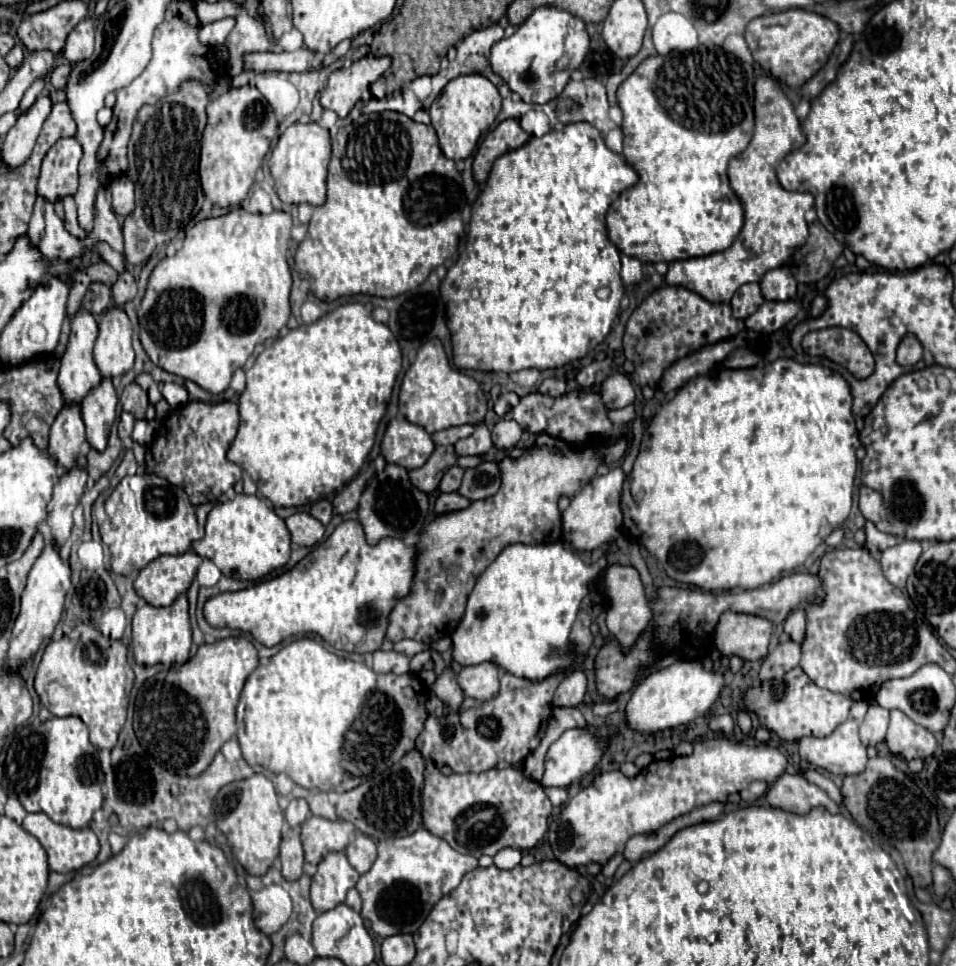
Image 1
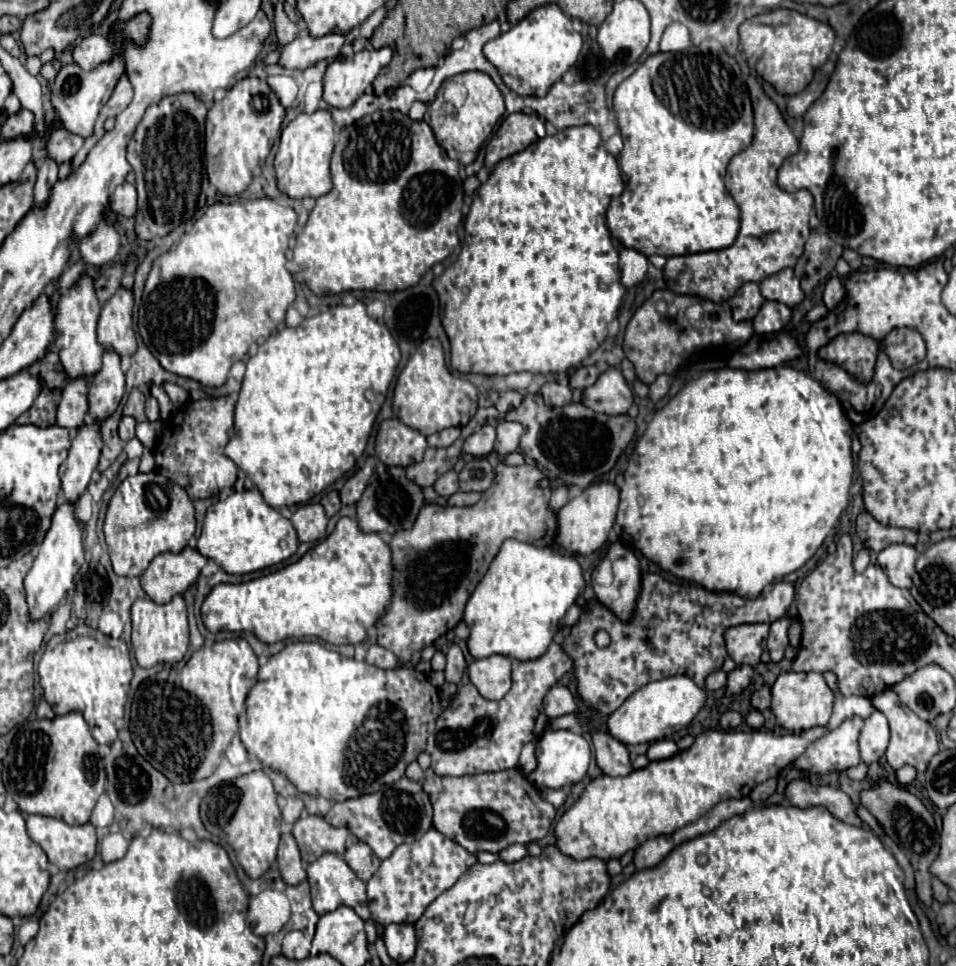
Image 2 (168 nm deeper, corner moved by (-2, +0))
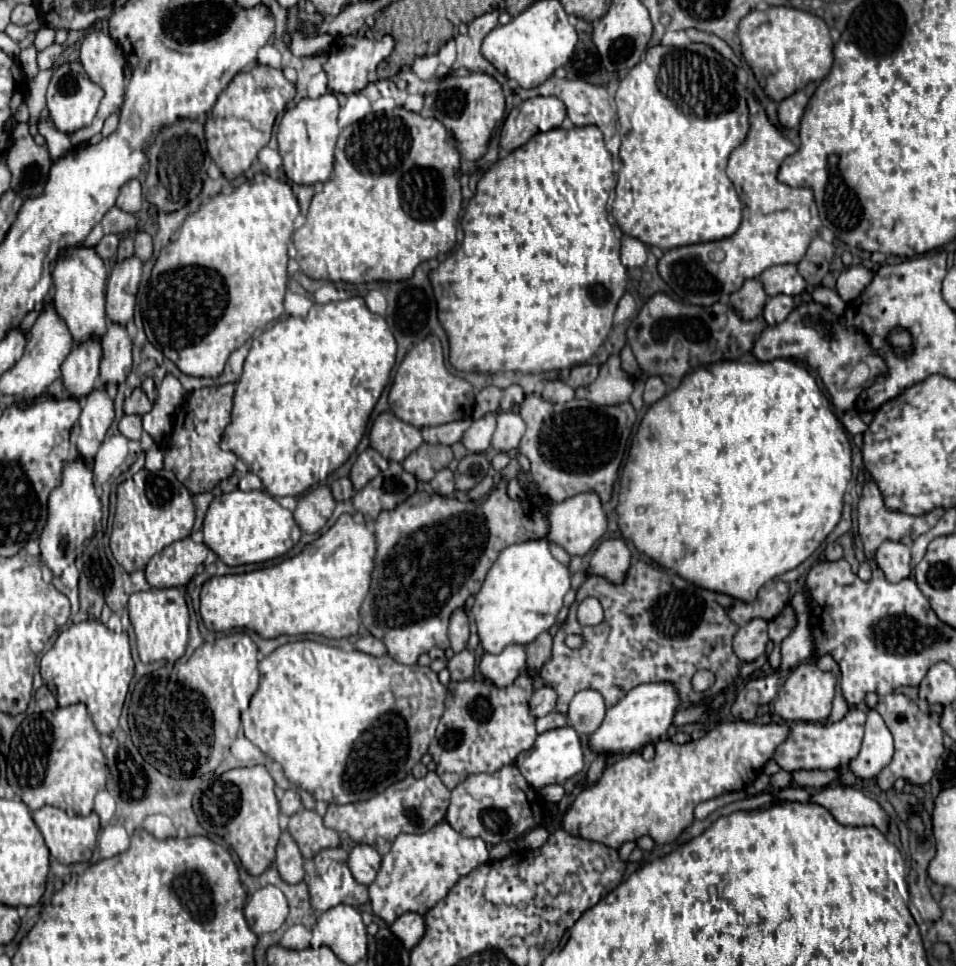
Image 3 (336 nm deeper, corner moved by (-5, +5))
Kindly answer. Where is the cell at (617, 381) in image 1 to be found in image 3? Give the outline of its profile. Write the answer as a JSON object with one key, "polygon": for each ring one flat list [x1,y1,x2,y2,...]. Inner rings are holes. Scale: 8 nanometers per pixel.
{"polygon":[[612,355,600,365,600,375,588,387,576,389,578,399,588,399,596,405,618,405,626,403,632,393,632,379,620,365,620,357]]}

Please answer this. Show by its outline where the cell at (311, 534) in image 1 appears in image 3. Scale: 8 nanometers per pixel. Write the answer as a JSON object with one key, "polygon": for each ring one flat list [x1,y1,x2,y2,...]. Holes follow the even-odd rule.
{"polygon":[[318,487,304,495,294,511,294,519,302,533,318,533,330,519,334,505,336,503,330,493,330,487]]}

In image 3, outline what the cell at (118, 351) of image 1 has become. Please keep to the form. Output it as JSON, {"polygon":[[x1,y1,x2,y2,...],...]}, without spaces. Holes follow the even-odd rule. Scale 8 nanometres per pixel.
{"polygon":[[138,257,114,265,106,287,106,317,112,323,126,325,132,319,140,277,142,261]]}

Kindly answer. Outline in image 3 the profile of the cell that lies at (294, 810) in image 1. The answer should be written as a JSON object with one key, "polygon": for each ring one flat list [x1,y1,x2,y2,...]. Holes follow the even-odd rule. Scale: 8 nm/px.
{"polygon":[[288,789,280,801,280,811,284,815,294,815,298,809,300,809,302,801,300,801,300,795,294,791,294,789]]}

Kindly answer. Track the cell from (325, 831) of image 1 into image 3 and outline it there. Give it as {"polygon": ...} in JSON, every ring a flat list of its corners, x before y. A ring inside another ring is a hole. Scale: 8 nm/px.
{"polygon":[[300,811,290,817,290,835,298,843,304,859,312,859,322,849,340,847,340,835,324,825,324,819,316,811]]}

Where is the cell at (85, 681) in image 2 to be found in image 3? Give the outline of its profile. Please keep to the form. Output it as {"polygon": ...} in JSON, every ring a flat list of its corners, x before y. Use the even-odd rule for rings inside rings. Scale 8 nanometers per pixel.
{"polygon":[[82,621,66,627,50,651,40,661,40,675,50,691,56,689,60,707,84,703,100,735,112,735,124,707,128,685,134,677,134,661,130,655,128,633,116,633,100,621]]}

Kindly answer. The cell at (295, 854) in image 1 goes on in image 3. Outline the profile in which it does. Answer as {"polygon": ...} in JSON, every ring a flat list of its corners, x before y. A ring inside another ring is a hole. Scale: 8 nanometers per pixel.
{"polygon":[[288,831,282,833,276,849,276,867,286,883,300,883,304,879,304,857]]}

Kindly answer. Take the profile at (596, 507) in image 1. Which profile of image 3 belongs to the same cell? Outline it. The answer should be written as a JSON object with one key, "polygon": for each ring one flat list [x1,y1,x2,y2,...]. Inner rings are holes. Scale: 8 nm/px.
{"polygon":[[578,493,562,503,554,503,554,505,540,505,550,521,550,531,548,531,548,541,558,543,560,547,564,547,570,555,586,555,594,543,598,543,602,539,602,535,608,529,608,517,604,511,604,505,598,497,598,493]]}

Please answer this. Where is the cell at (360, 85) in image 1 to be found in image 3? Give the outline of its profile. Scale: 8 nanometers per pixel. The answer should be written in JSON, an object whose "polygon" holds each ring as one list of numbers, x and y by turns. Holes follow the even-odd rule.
{"polygon":[[390,35,382,37,380,41,376,39,366,39,366,37,336,37,330,45,330,51,328,51,328,61,324,65,324,71,328,75,328,89,334,91,334,93,342,93,342,95,352,95,360,89,364,89,370,82,377,81,377,67,392,53,394,49,394,39]]}

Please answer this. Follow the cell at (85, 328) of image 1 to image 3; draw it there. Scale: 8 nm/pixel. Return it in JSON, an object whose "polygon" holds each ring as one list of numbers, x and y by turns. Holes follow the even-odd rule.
{"polygon":[[76,247,64,251,64,255,56,261,52,269,54,279,54,307,60,319,68,325,68,331,78,343,78,339,86,339,90,331,98,335,98,339,106,333,106,315,104,315,104,293,106,293,106,267,94,249]]}

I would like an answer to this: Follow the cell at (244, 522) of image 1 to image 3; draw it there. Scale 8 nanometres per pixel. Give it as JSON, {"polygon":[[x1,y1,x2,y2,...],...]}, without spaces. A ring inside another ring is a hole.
{"polygon":[[242,491,216,495,208,507,204,519,204,543,230,567,246,563,264,563,282,557,300,541,300,529,292,517,292,511,284,509,266,491]]}

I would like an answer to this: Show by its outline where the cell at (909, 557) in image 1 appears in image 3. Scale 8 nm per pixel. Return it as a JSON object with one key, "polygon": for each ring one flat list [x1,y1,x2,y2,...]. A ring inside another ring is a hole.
{"polygon":[[886,541,878,547,876,551,876,563,884,571,888,581,902,581,912,575,912,565,910,565,910,547,898,541]]}

